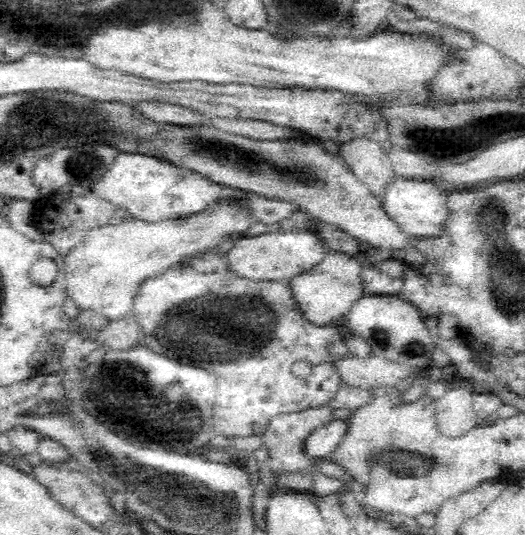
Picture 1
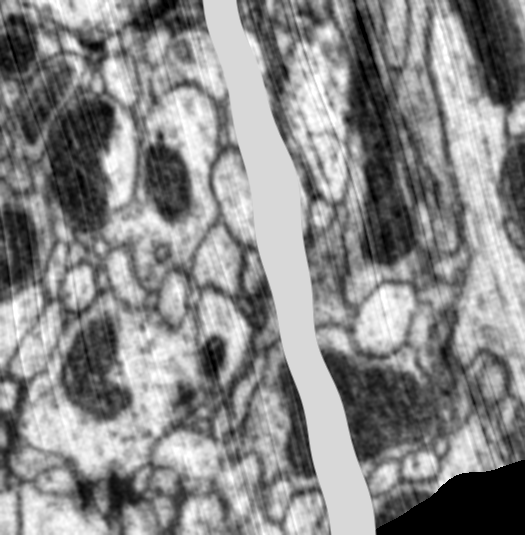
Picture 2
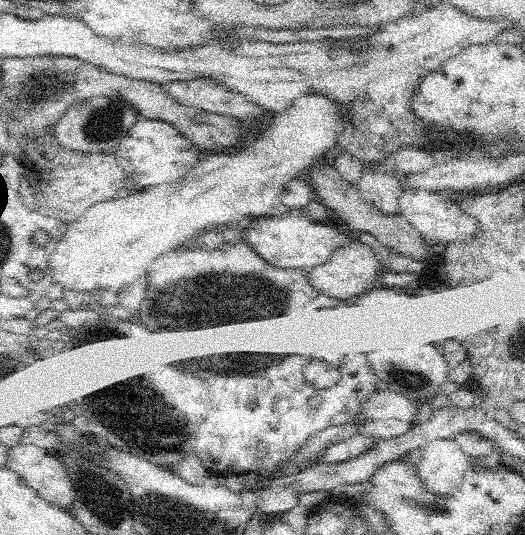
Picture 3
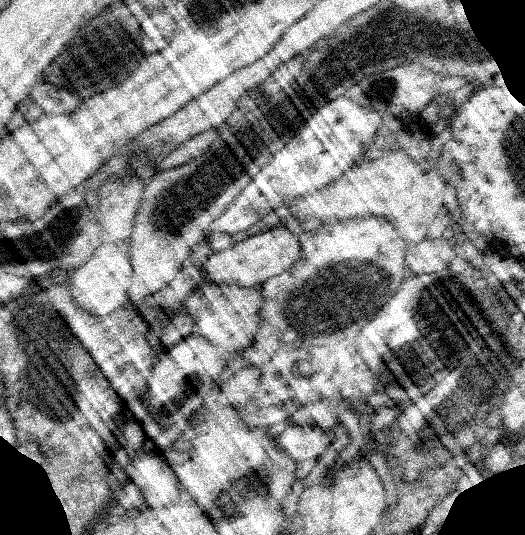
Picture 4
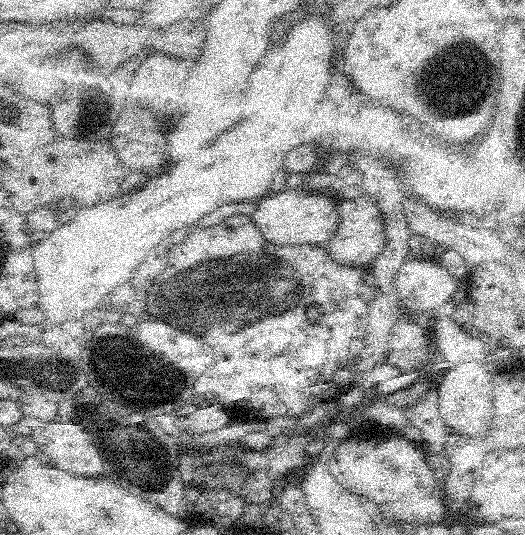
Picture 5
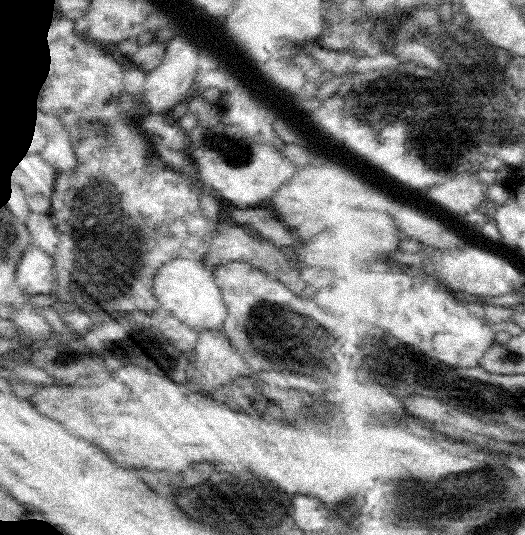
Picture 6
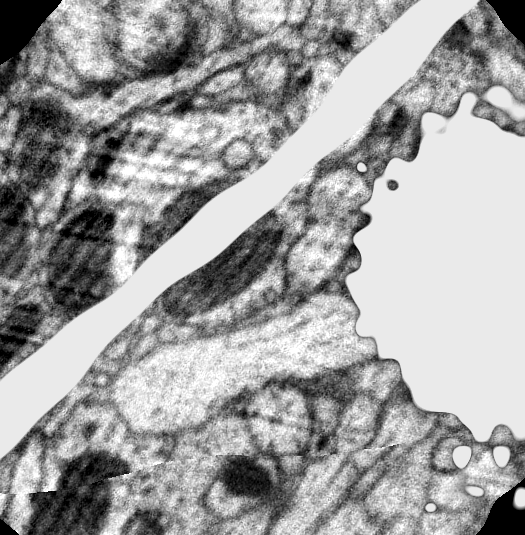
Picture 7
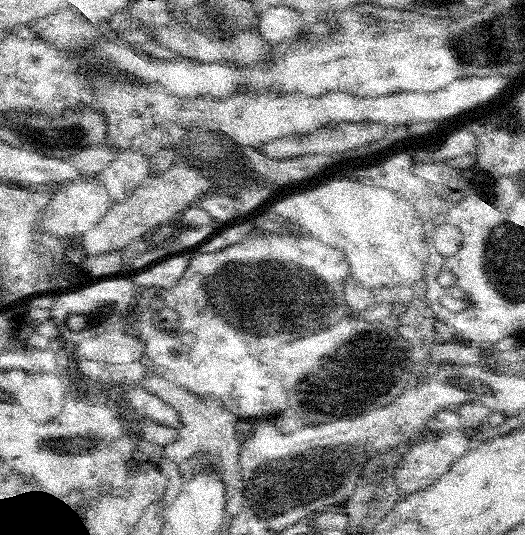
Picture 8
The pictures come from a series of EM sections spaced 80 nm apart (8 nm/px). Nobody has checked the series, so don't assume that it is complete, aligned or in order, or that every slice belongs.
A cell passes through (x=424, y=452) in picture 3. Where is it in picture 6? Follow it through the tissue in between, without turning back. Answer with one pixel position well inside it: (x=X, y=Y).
(x=173, y=79)

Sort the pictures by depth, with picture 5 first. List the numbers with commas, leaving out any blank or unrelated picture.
5, 7, 3, 8, 1, 4, 6, 2

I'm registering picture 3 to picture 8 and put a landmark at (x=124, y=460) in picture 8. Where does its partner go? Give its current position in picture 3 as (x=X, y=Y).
(x=356, y=507)

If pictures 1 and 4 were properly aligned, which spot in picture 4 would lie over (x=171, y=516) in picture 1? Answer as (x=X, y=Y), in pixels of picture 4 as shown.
(x=460, y=443)

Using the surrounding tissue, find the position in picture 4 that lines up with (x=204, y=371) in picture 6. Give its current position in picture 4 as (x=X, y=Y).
(x=101, y=196)

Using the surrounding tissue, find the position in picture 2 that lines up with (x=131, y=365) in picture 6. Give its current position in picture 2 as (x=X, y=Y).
(x=464, y=346)

